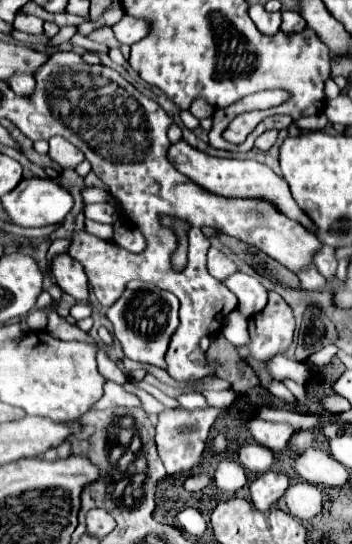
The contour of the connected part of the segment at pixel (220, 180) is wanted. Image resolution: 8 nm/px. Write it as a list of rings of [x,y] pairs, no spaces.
[[[183,139],[175,145],[171,145],[169,149],[169,161],[173,163],[173,167],[177,171],[181,171],[183,175],[187,175],[191,181],[195,181],[197,185],[201,185],[203,189],[215,193],[215,195],[223,195],[223,197],[243,197],[243,199],[265,199],[269,203],[273,203],[283,215],[287,215],[289,219],[301,223],[305,229],[309,229],[313,233],[313,223],[309,223],[309,217],[297,207],[297,203],[291,197],[289,185],[285,183],[283,177],[277,177],[267,165],[257,163],[253,159],[219,159],[219,157],[211,157],[199,149],[193,149],[189,143],[185,143]]]

